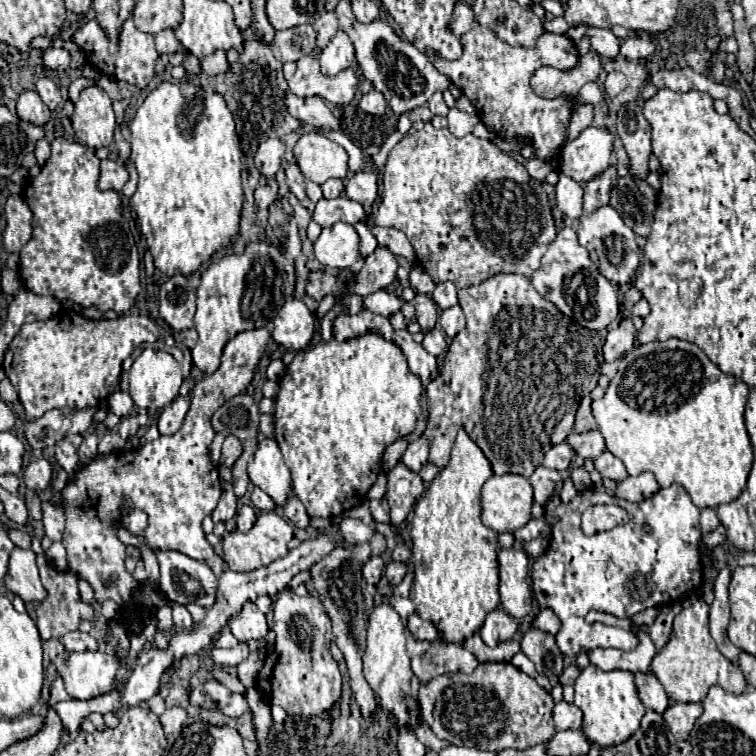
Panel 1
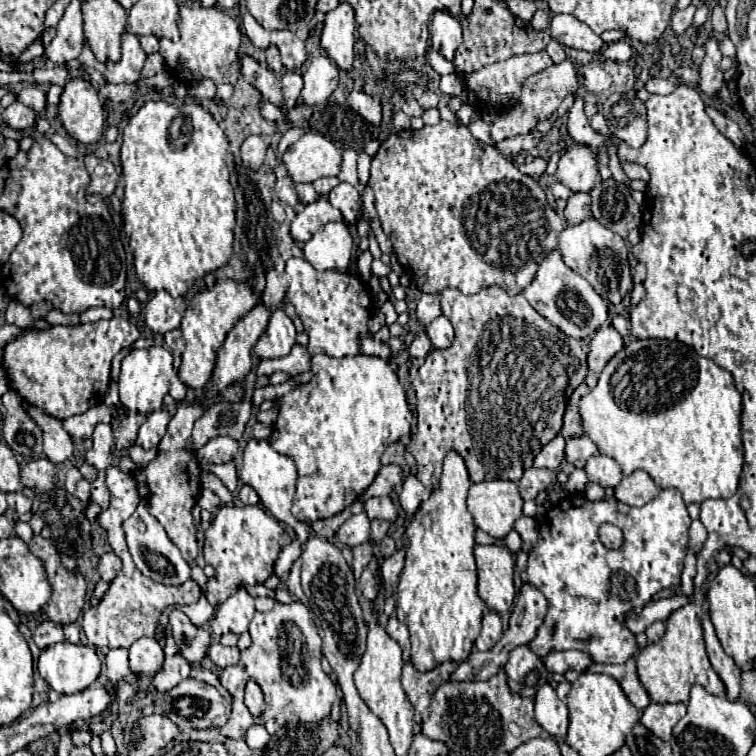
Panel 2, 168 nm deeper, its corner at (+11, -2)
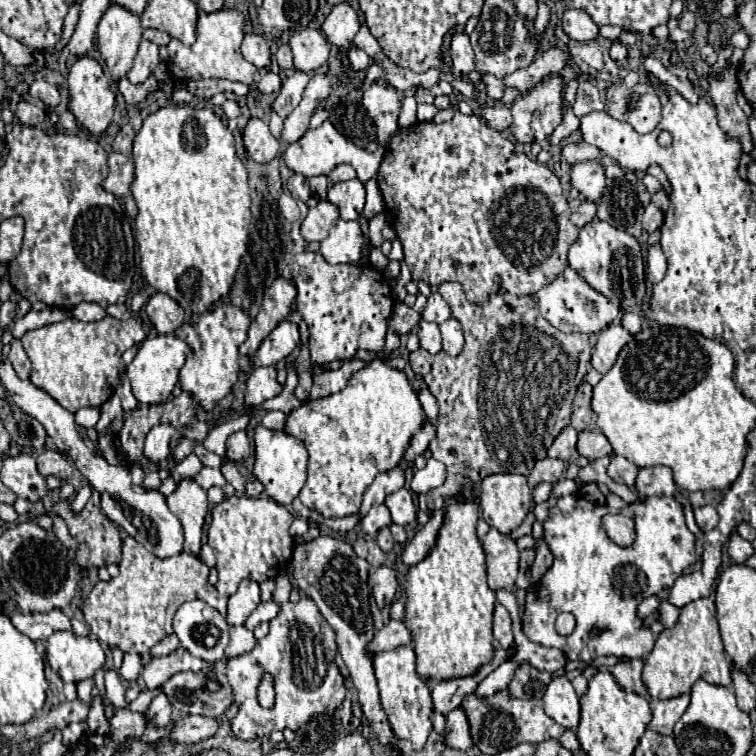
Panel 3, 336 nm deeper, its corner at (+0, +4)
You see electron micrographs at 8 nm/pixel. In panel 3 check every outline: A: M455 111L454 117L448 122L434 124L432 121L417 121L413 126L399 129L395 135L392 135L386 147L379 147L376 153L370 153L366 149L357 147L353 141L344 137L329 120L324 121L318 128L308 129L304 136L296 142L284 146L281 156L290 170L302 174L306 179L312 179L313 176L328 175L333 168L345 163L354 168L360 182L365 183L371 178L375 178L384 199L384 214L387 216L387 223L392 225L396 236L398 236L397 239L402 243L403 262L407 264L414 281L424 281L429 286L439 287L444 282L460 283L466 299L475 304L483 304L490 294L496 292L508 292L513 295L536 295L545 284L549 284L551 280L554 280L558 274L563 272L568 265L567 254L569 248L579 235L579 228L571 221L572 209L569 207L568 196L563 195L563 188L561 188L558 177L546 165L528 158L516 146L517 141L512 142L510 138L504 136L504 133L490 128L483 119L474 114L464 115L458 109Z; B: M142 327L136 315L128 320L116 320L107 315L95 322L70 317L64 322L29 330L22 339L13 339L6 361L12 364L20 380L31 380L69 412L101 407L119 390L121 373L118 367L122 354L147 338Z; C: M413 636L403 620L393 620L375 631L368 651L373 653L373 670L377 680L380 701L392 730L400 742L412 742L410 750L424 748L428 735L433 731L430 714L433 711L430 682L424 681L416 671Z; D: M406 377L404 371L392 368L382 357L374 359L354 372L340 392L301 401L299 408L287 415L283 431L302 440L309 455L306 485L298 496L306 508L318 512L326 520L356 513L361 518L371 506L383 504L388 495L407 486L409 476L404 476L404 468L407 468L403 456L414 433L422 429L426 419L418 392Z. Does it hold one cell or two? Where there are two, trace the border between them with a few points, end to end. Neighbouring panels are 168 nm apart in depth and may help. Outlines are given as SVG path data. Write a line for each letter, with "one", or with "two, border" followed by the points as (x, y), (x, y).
A: two, border (385, 147), (379, 163), (375, 178)
B: two, border (21, 339), (23, 350), (31, 364), (29, 379)
C: two, border (411, 646), (402, 644), (388, 650), (373, 653)
D: two, border (402, 464), (381, 471), (375, 477), (363, 494), (359, 512)

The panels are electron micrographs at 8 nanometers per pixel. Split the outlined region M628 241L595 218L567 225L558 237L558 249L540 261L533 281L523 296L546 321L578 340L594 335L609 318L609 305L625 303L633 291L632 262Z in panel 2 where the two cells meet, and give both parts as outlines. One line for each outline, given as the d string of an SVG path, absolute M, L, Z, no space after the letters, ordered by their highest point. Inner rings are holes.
M586 218L580 224L567 225L558 237L558 252L562 262L573 272L589 282L589 285L610 304L625 303L633 291L632 262L629 267L630 247L628 241L609 228L602 226L595 218Z
M558 249L553 250L543 261L540 261L535 278L522 294L526 302L529 302L546 321L567 336L578 340L583 341L584 338L594 335L610 316L608 301L603 300L585 278L562 262Z

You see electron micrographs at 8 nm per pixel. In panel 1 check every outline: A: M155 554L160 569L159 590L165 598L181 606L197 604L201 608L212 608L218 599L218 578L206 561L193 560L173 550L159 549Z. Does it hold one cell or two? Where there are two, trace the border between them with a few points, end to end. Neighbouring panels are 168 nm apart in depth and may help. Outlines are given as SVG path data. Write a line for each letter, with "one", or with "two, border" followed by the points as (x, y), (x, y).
A: one

